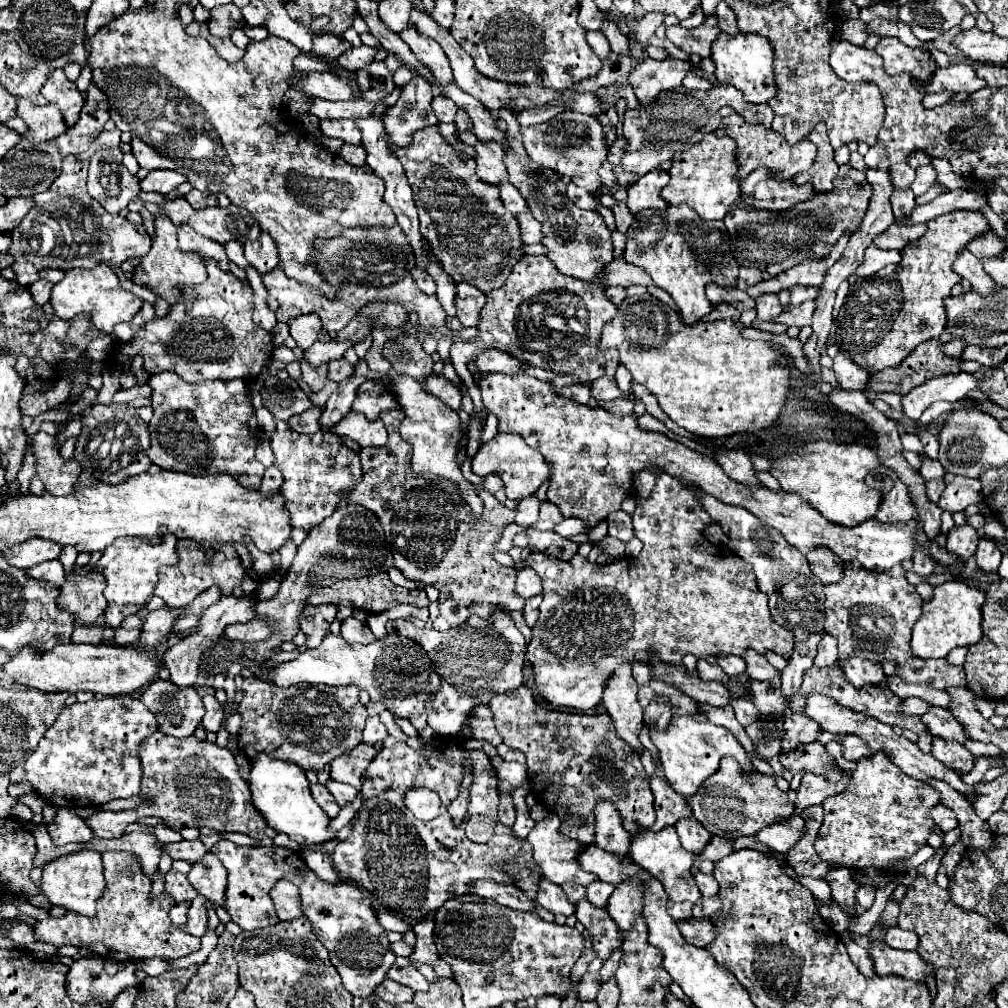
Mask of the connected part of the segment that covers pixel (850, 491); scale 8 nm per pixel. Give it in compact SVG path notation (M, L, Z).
M810 442L786 452L772 462L770 474L780 482L784 492L794 492L802 496L810 506L820 510L830 522L842 526L858 526L864 520L876 516L884 490L868 486L866 478L882 468L878 452L864 444L846 442Z

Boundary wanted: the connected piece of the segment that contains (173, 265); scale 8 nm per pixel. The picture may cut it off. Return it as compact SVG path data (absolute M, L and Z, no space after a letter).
M166 216L154 218L154 240L152 240L152 248L142 258L142 264L134 270L132 282L136 286L148 288L156 296L164 298L170 306L174 306L174 304L178 304L178 302L184 300L182 286L196 286L196 284L202 284L206 280L208 280L208 272L204 268L202 258L198 254L188 254L188 252L182 252L178 248L176 226L172 224L172 220L166 218Z

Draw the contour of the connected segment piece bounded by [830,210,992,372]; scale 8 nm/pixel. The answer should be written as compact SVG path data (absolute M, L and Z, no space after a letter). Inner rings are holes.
M960 210L930 220L928 232L902 250L900 264L890 264L860 284L858 280L850 284L836 318L838 330L830 334L832 340L858 366L876 372L898 366L920 342L938 338L946 324L944 298L950 296L952 286L962 280L952 270L952 264L970 240L988 230L992 228L980 210Z

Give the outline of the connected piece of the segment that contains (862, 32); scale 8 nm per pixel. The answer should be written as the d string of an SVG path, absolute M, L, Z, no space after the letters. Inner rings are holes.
M844 20L840 24L840 36L856 46L862 46L868 38L868 32L866 32L866 24L862 20Z

